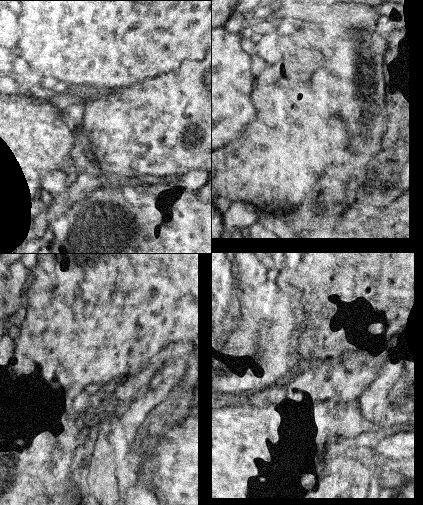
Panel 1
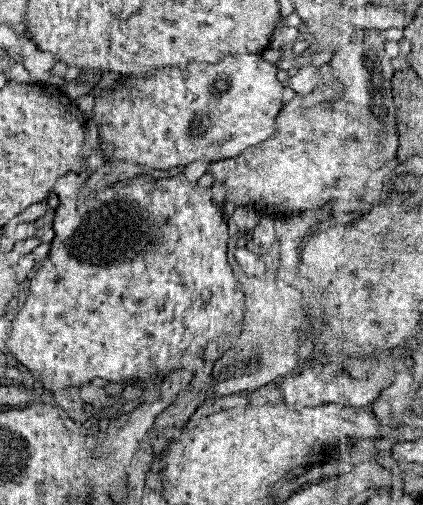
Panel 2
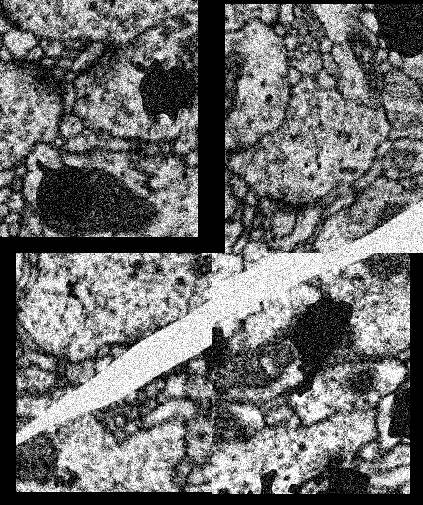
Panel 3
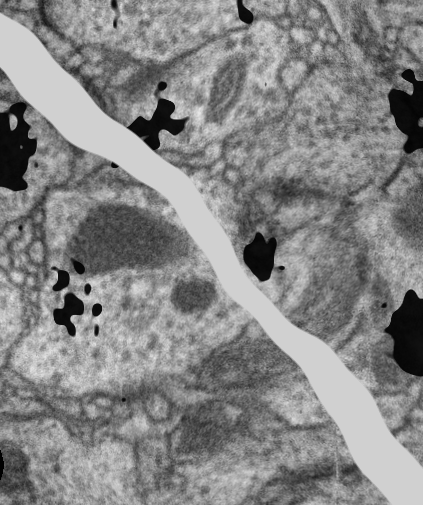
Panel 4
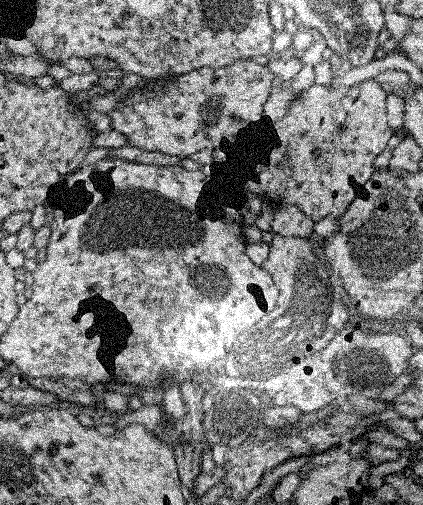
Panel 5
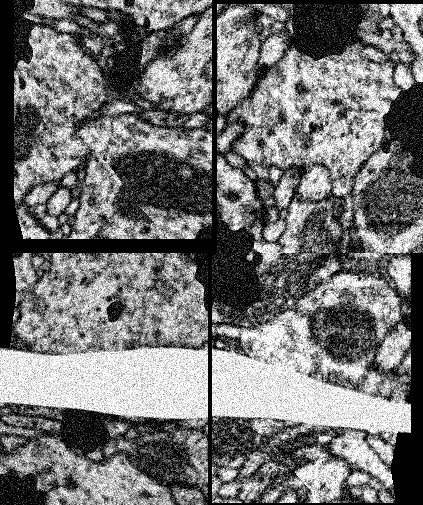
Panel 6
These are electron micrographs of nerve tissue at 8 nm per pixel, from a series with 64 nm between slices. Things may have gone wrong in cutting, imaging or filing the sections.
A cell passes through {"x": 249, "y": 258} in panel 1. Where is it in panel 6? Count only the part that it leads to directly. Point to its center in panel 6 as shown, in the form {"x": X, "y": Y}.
{"x": 273, "y": 231}

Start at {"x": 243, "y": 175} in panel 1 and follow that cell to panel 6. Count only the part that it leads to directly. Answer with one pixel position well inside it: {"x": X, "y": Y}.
{"x": 336, "y": 106}

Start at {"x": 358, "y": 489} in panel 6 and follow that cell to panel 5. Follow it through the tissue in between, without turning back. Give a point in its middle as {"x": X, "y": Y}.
{"x": 415, "y": 496}

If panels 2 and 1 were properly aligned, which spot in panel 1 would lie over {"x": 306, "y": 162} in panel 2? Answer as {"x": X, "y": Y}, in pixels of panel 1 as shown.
{"x": 295, "y": 147}

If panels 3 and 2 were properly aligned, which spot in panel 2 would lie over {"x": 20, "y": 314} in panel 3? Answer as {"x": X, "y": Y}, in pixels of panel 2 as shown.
{"x": 5, "y": 335}

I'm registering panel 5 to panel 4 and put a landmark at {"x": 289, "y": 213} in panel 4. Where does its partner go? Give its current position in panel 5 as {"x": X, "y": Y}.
{"x": 274, "y": 227}

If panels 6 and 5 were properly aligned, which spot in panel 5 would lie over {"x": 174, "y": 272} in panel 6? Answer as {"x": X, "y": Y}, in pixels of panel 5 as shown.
{"x": 188, "y": 308}

